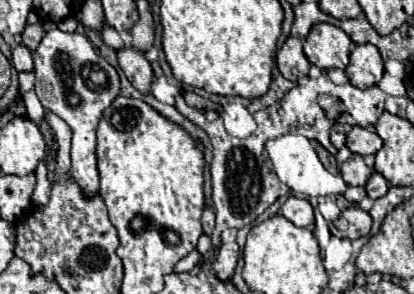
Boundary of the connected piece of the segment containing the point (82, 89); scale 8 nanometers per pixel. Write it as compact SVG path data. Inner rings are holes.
M50 29L34 51L34 91L44 109L54 111L72 129L72 169L70 175L86 197L100 193L96 169L96 127L102 111L120 95L120 79L116 69L106 63L94 45L82 33L64 33Z

